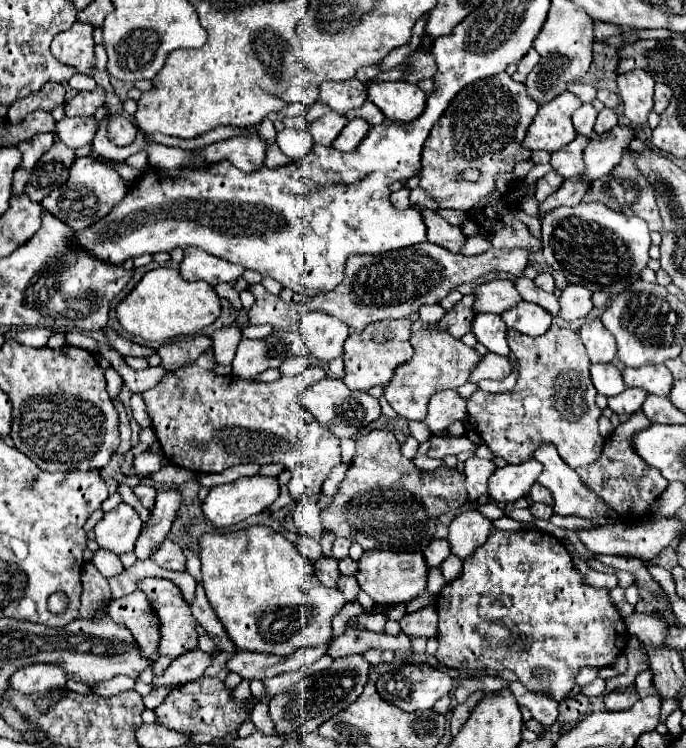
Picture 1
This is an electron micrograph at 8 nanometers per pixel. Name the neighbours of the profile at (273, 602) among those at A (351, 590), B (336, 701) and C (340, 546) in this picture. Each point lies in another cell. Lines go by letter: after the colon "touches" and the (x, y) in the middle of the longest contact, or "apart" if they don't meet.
A: touches (342, 594)
B: apart
C: apart

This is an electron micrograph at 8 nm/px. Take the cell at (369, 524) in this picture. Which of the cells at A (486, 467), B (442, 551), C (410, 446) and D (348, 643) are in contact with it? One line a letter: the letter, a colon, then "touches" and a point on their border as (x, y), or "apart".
A: touches (465, 485)
B: touches (427, 545)
C: touches (402, 454)
D: apart

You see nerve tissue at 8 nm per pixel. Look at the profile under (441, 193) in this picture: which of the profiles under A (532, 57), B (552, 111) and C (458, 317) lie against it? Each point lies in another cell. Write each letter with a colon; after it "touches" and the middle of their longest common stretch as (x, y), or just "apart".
A: touches (516, 81)
B: touches (526, 132)
C: apart

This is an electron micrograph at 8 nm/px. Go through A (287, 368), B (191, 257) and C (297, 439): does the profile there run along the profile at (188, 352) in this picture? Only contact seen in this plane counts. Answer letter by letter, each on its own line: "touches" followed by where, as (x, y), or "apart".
A: apart
B: apart
C: touches (187, 364)

